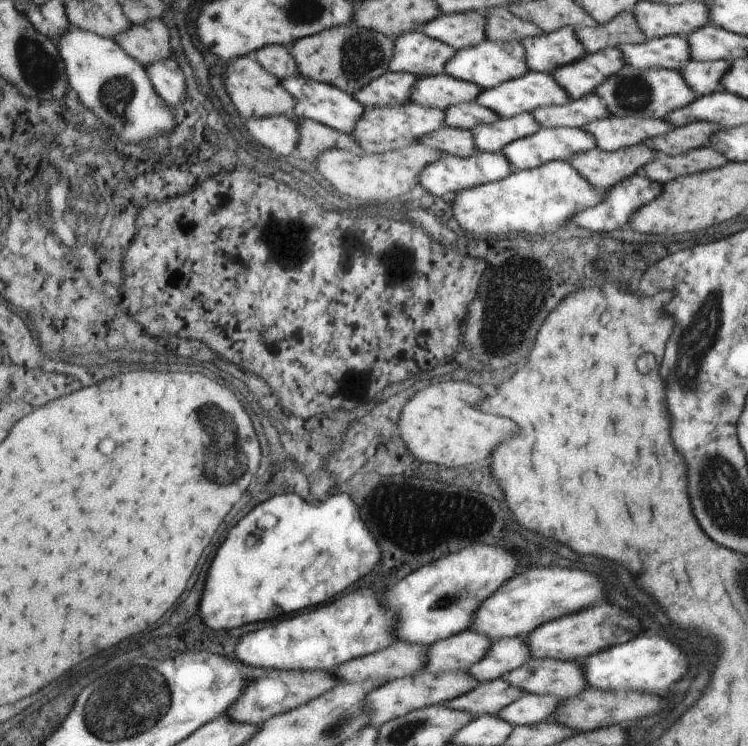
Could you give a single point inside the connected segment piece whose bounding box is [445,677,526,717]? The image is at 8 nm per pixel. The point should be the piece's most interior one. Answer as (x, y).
(489, 698)

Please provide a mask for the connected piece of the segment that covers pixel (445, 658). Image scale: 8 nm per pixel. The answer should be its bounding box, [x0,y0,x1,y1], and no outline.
[424,631,492,671]

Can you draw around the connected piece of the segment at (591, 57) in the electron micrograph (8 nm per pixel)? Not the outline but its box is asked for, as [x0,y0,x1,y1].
[551,47,624,100]

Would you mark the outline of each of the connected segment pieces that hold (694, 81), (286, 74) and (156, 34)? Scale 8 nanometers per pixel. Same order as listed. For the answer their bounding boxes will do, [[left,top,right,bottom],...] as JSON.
[[679,60,732,96],[253,45,299,81],[115,20,174,66]]

